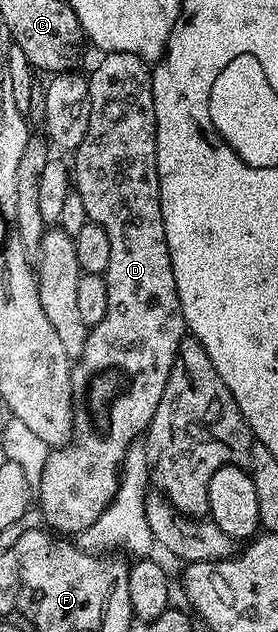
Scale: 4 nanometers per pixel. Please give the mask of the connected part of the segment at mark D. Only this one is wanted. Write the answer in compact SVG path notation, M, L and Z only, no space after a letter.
M108 52L101 58L104 59L93 68L92 74L87 75L90 94L90 120L87 125L86 136L83 137L80 146L74 151L74 157L76 157L74 189L78 192L78 196L82 196L82 204L86 208L88 220L103 228L106 236L110 239L110 264L103 274L106 284L106 316L102 316L99 324L89 329L86 344L72 367L72 437L63 446L55 447L49 453L46 468L42 468L42 480L38 487L38 493L40 493L38 509L43 514L43 521L60 536L80 535L84 529L90 527L90 524L94 524L98 516L102 515L103 510L111 504L120 484L121 466L127 449L130 448L132 442L137 441L147 431L150 420L154 416L154 408L158 408L158 400L162 400L162 392L166 390L166 380L170 376L170 368L174 364L174 356L178 352L180 341L186 336L184 317L178 300L178 288L174 284L174 268L170 264L170 252L166 244L166 232L164 231L162 208L160 207L152 70L149 63L145 62L143 58L130 52Z

